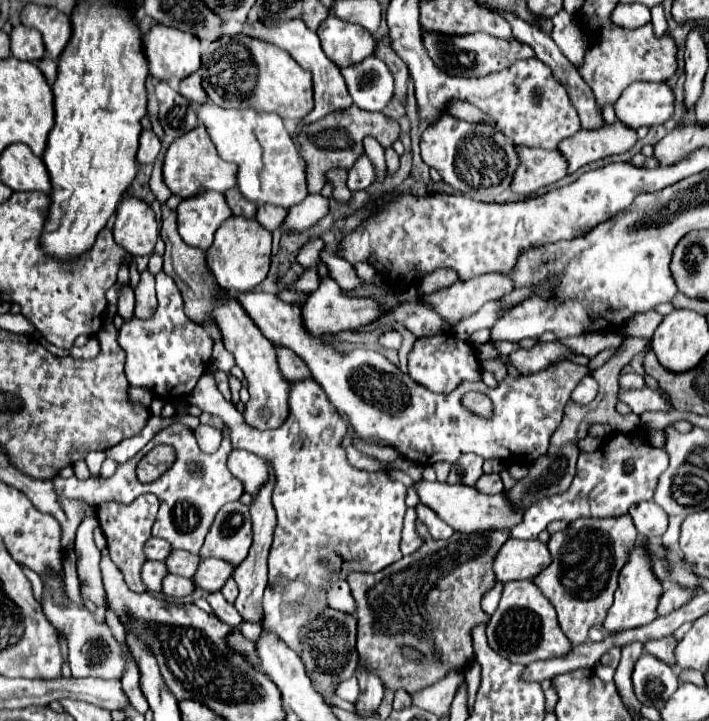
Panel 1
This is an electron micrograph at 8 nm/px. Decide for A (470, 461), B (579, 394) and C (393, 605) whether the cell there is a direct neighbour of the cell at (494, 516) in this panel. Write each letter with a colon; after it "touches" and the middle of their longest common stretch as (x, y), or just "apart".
A: touches (459, 483)
B: apart
C: touches (481, 530)

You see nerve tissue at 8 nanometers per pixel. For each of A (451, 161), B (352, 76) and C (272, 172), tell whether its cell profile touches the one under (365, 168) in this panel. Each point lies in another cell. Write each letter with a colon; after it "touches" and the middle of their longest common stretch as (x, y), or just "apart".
A: apart
B: apart
C: apart

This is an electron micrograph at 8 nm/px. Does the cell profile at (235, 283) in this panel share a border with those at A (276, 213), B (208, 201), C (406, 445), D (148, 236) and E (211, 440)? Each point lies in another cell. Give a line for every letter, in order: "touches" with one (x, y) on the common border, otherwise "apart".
A: touches (262, 225)
B: touches (216, 231)
C: touches (246, 291)
D: apart
E: apart

